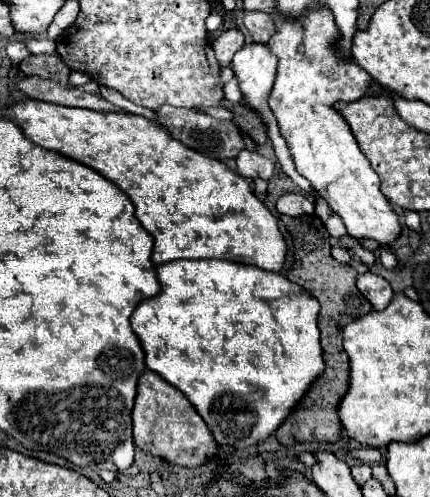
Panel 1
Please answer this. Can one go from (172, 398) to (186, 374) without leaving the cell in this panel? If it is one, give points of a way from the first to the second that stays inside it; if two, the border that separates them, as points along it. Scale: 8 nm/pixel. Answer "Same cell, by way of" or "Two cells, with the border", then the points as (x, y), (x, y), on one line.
Two cells, with the border (146, 369), (156, 372), (163, 380), (166, 380), (169, 384), (183, 392), (193, 405), (193, 408), (201, 415), (201, 418), (203, 418), (213, 435)

